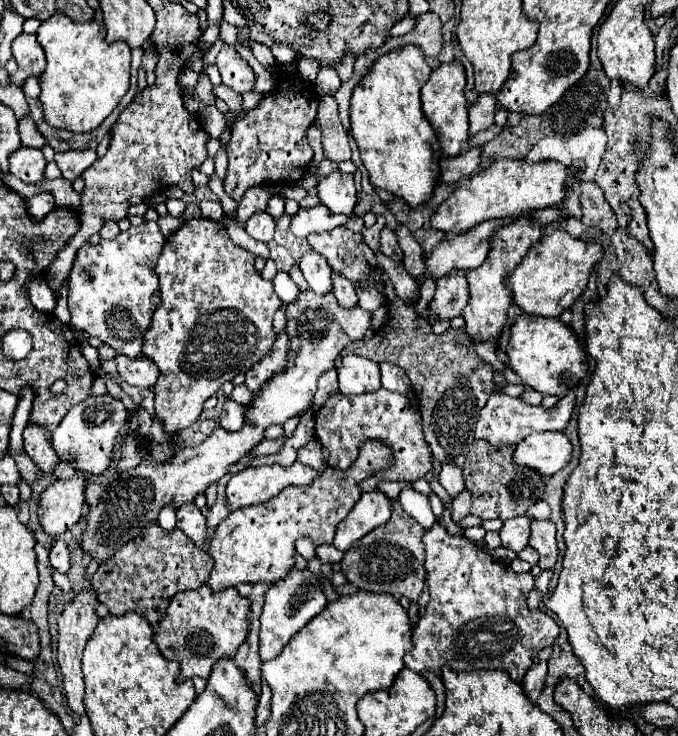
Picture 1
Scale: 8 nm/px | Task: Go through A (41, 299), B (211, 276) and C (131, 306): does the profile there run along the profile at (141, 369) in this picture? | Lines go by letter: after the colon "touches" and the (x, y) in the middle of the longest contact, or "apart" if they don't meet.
A: apart
B: touches (155, 365)
C: touches (129, 357)

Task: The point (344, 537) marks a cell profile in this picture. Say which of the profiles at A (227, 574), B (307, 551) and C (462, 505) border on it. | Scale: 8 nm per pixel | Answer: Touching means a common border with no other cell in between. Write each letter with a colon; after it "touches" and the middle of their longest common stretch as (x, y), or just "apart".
A: touches (344, 517)
B: apart
C: apart

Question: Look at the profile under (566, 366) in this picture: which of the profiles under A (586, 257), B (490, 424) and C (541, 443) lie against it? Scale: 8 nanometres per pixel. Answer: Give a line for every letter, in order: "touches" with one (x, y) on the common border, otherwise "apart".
A: touches (540, 316)
B: touches (566, 393)
C: apart

